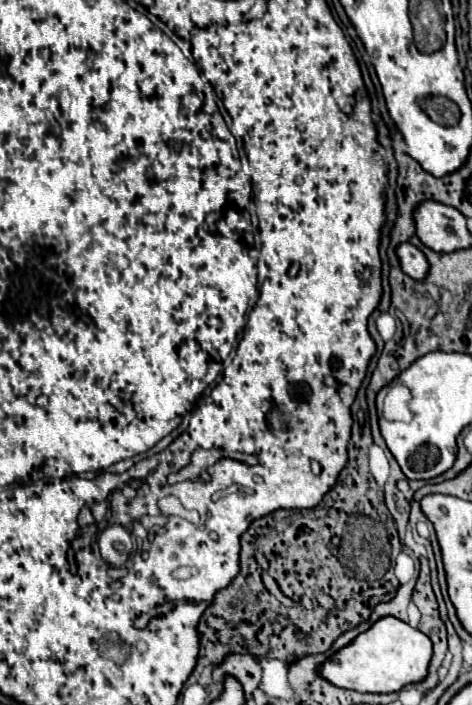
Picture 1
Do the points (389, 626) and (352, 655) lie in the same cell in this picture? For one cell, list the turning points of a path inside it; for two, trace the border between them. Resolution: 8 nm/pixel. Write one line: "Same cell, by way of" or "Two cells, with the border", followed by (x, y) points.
Same cell, by way of (370, 645)

